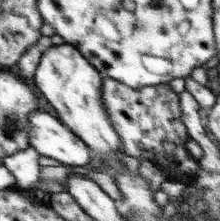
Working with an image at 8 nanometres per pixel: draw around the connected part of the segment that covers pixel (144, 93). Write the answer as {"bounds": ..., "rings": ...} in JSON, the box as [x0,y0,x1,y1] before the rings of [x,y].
{"bounds":[102,78,198,185],"rings":[[[107,78],[103,83],[102,100],[112,127],[123,143],[125,155],[158,164],[167,179],[181,179],[185,185],[195,178],[198,162],[185,148],[186,141],[190,139],[188,128],[183,122],[178,95],[171,91],[168,84],[137,89],[125,87],[123,83]]]}

